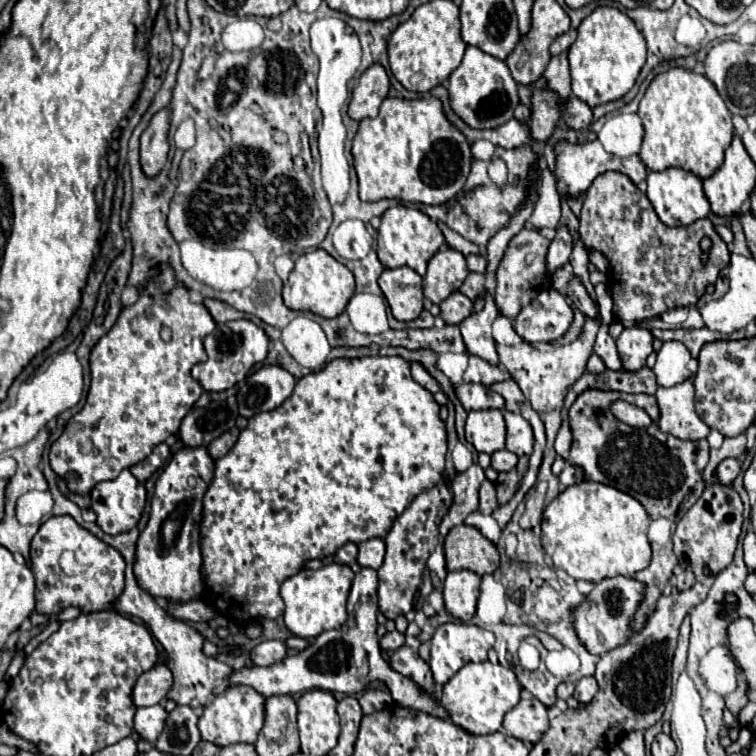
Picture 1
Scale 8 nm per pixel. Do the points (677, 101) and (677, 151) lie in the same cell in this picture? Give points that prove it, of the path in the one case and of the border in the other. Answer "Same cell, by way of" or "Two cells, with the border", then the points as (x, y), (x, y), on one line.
Same cell, by way of (678, 126)

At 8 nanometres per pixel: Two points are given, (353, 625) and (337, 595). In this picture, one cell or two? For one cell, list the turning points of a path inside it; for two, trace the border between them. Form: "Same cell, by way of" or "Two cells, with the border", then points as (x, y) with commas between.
Two cells, with the border (310, 640), (319, 636), (322, 632), (340, 628), (342, 624), (346, 623), (346, 620), (349, 618), (347, 601), (355, 574)

